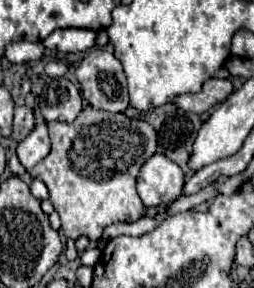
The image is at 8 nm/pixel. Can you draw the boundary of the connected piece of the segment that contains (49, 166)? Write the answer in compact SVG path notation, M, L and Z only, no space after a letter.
M85 104L75 122L51 122L49 134L51 152L31 170L31 176L49 188L49 200L61 216L61 232L67 238L87 236L97 242L107 226L143 216L145 206L135 184L141 166L157 150L157 132L147 120L109 114Z

